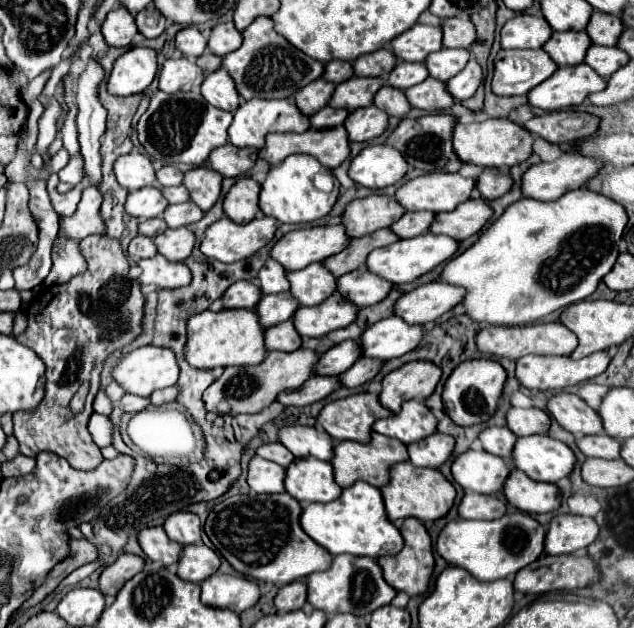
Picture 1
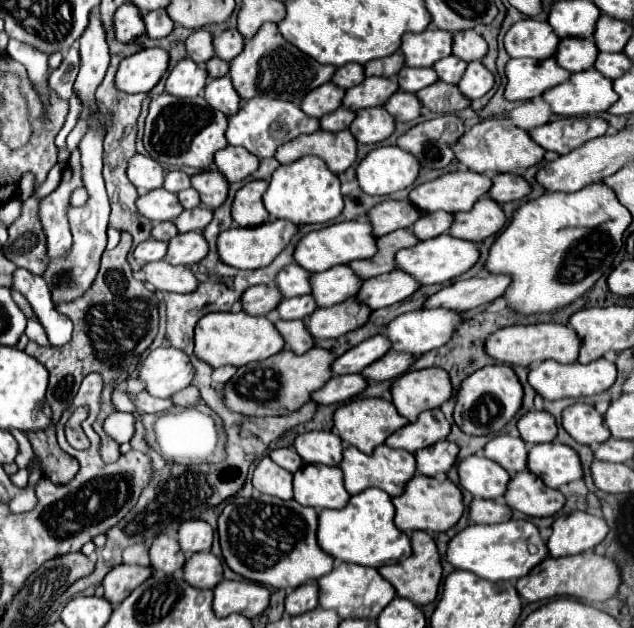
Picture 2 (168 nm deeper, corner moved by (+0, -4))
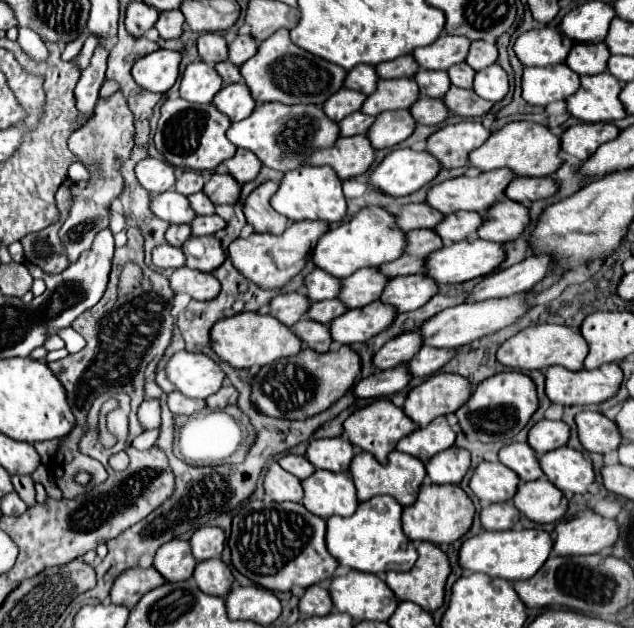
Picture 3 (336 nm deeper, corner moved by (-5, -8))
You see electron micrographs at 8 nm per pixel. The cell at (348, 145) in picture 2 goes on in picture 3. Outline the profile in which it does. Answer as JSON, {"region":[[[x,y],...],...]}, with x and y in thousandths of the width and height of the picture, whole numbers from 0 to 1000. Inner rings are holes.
{"region":[[[552,217],[552,220],[533,220],[527,232],[505,236],[492,242],[483,255],[483,261],[508,264],[517,261],[527,268],[536,287],[558,283],[565,277],[574,277],[590,258],[590,236],[584,232],[577,217]]]}

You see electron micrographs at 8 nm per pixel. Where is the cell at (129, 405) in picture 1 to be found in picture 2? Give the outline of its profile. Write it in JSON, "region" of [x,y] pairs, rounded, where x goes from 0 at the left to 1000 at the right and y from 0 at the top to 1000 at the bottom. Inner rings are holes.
{"region":[[[222,624],[222,627],[216,627],[213,631],[213,643],[216,643],[216,653],[219,656],[241,656],[241,659],[251,659],[251,656],[263,656],[263,653],[270,653],[276,643],[263,634],[263,637],[257,637],[257,634],[244,634],[244,631],[238,631],[235,624]]]}

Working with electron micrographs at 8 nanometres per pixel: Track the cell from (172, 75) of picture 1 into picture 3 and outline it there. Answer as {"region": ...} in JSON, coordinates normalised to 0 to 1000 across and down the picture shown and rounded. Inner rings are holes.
{"region":[[[319,96],[293,105],[284,124],[284,156],[309,166],[331,166],[338,150],[350,140],[350,124],[344,115]]]}

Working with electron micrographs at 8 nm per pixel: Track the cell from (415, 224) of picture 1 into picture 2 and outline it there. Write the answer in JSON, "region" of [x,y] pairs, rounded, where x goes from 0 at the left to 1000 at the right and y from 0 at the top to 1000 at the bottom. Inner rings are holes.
{"region":[[[680,338],[664,344],[648,366],[661,382],[677,382],[708,369],[711,357],[715,357],[715,344],[708,344],[708,338]]]}

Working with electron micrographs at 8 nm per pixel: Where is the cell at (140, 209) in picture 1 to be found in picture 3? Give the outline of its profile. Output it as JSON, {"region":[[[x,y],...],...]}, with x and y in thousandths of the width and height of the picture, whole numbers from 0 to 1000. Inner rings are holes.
{"region":[[[274,303],[243,312],[237,318],[237,334],[265,357],[300,357],[309,344],[309,338],[297,325],[297,315]]]}

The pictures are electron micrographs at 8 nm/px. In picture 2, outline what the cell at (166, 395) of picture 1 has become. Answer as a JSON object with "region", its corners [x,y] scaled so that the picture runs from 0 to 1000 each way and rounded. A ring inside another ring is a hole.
{"region":[[[298,615],[285,624],[279,624],[276,631],[270,631],[270,637],[276,640],[276,646],[308,646],[317,640],[317,627],[308,615]]]}

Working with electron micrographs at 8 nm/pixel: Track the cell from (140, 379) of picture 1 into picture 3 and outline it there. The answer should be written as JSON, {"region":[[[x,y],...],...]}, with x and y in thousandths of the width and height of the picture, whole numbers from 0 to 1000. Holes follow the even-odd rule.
{"region":[[[293,557],[278,561],[262,573],[259,592],[274,618],[297,634],[325,634],[353,608],[353,596],[338,573],[331,573],[325,564]]]}

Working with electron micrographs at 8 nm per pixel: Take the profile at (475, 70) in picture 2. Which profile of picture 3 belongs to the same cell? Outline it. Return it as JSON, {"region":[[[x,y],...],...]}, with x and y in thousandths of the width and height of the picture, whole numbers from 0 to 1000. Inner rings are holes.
{"region":[[[776,102],[773,108],[751,115],[744,140],[757,156],[785,162],[801,150],[801,121],[785,102]]]}

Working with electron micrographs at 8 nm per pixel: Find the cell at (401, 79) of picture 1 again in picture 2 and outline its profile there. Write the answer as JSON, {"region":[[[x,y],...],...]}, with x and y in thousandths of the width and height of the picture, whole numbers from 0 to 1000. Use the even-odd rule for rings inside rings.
{"region":[[[632,108],[632,115],[626,118],[626,131],[629,131],[629,143],[636,146],[661,146],[670,137],[680,137],[692,127],[689,115],[683,108]]]}

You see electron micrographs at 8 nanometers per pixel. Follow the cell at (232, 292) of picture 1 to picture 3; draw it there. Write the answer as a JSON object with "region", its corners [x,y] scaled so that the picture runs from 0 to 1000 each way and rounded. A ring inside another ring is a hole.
{"region":[[[457,465],[457,468],[438,468],[426,478],[426,503],[442,510],[451,519],[467,516],[489,487],[489,478],[483,478],[479,468]]]}

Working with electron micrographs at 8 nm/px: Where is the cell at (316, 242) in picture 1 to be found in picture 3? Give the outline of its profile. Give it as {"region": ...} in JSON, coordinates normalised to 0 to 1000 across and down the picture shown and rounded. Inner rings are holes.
{"region":[[[587,328],[571,331],[552,354],[543,354],[517,366],[492,398],[492,417],[530,443],[546,443],[565,427],[584,427],[584,424],[596,427],[596,420],[625,414],[628,408],[634,408],[637,392],[640,392],[637,369],[625,363],[621,344],[596,328]]]}

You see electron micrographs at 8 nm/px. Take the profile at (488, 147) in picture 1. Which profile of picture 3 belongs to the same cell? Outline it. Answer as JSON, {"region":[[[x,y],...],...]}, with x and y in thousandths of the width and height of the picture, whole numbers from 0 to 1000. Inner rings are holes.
{"region":[[[804,194],[785,210],[776,210],[767,229],[744,239],[738,252],[741,252],[741,264],[751,264],[760,274],[770,274],[779,268],[801,268],[814,280],[864,280],[877,274],[880,261],[886,261],[886,252],[880,242],[883,242],[880,220],[868,213],[861,201],[842,197],[842,194]]]}

